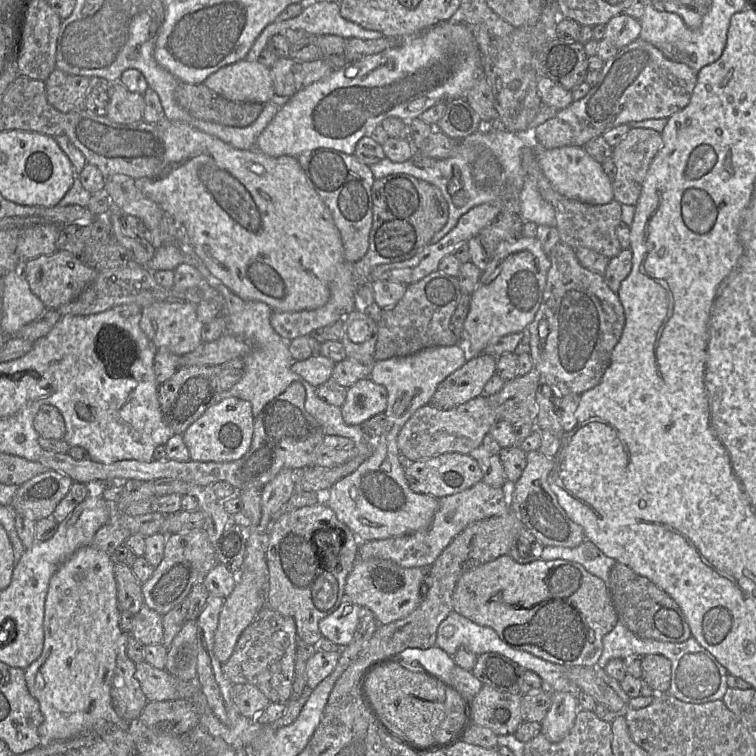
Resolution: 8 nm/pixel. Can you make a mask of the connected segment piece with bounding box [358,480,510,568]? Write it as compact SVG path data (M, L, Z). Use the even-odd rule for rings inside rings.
M483 480L462 492L441 497L438 502L438 510L428 527L408 535L360 542L358 559L380 558L403 568L429 568L452 540L469 525L510 511L507 487L491 487Z

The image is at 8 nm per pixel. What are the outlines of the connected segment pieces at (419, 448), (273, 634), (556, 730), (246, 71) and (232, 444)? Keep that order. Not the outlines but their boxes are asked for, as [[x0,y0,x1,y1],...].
[[398,394,498,461],[222,606,297,703],[541,692,579,742],[205,59,275,103],[182,397,254,462]]

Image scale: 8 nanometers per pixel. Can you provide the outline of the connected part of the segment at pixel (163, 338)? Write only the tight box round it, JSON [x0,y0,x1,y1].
[140,302,204,356]

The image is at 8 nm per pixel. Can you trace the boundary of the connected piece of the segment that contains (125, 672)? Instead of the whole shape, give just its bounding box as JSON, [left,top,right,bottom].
[111,645,149,723]

